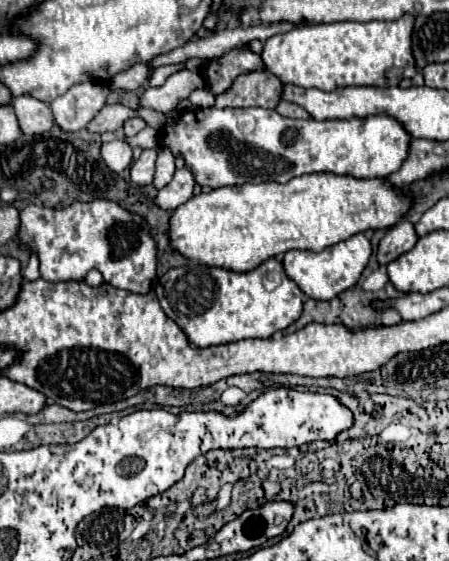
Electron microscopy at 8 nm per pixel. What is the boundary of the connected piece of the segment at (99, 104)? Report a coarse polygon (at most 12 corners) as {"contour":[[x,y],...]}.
{"contour":[[81,82],[51,102],[65,132],[83,130],[105,106],[103,82]]}

